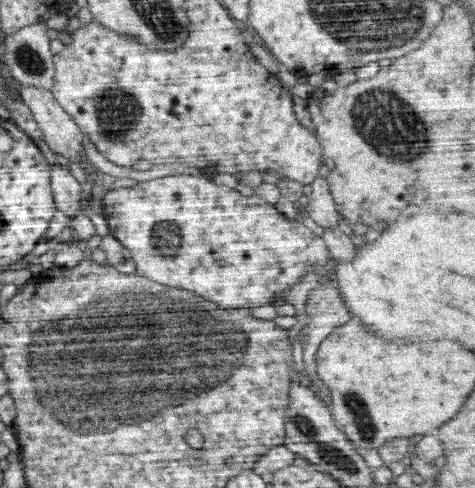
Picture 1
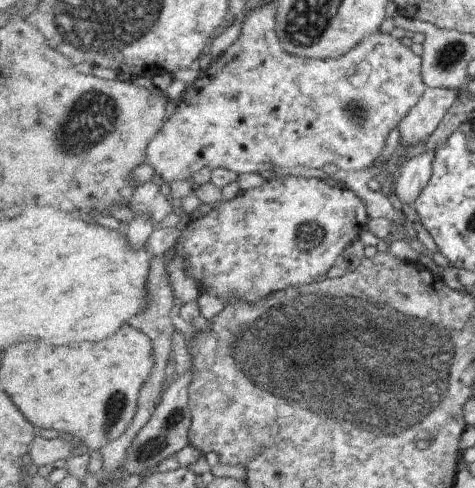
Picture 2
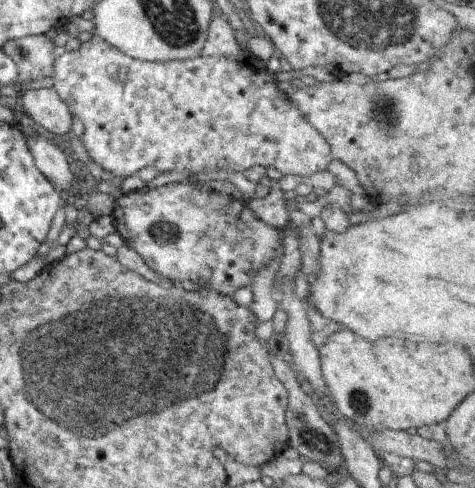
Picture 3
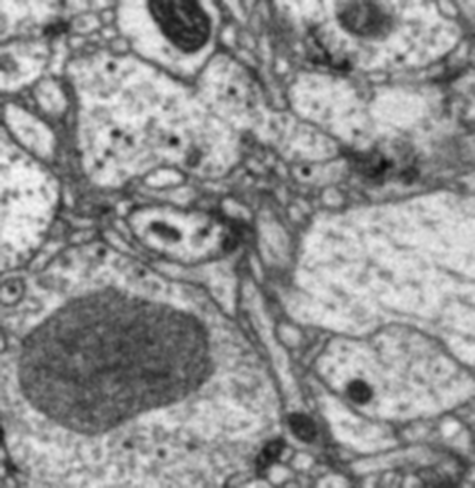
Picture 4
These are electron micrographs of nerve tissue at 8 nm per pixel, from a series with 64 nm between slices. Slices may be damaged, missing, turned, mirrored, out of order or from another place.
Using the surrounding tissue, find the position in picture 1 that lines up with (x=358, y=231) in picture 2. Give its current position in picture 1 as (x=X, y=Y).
(x=116, y=231)

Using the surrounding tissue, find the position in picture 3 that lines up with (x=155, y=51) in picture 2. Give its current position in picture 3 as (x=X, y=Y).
(x=319, y=51)

